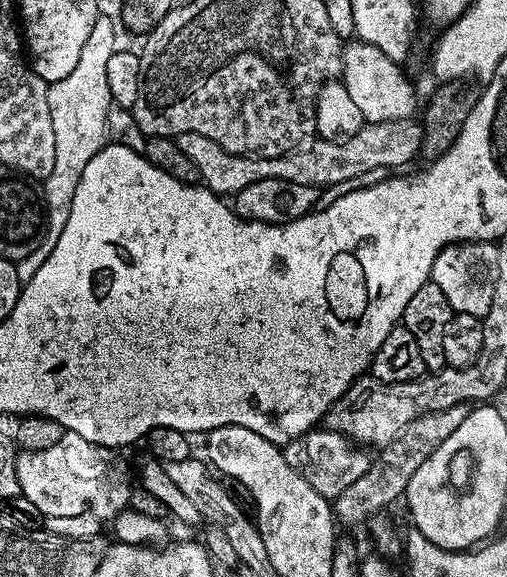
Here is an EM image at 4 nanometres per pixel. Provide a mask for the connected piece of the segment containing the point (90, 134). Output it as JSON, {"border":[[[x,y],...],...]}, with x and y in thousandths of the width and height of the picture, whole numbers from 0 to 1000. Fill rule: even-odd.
{"border":[[[197,28],[183,42],[183,55],[176,55],[176,69],[168,76],[166,87],[160,90],[160,99],[152,102],[152,113],[144,116],[144,125],[136,125],[136,132],[128,132],[128,139],[112,139],[99,144],[93,153],[93,172],[97,173],[97,194],[105,201],[105,236],[112,250],[112,272],[105,277],[105,298],[97,298],[93,308],[83,310],[81,315],[81,348],[89,359],[89,397],[85,402],[85,414],[81,423],[73,423],[73,430],[65,430],[65,437],[57,437],[57,444],[36,449],[34,454],[34,478],[45,490],[55,489],[65,478],[65,471],[73,471],[73,464],[81,464],[81,458],[89,458],[89,451],[97,444],[97,437],[105,437],[105,423],[112,423],[112,414],[120,409],[120,395],[128,395],[128,381],[136,381],[136,360],[144,354],[144,333],[152,333],[152,312],[160,312],[160,298],[168,298],[168,289],[176,286],[176,277],[183,277],[183,270],[191,270],[191,263],[199,263],[205,253],[213,251],[215,234],[211,229],[211,196],[219,185],[219,161],[215,159],[215,139],[211,137],[211,120],[215,118],[215,97],[223,97],[231,85],[227,75],[227,45],[231,52],[231,38],[211,28]]]}

